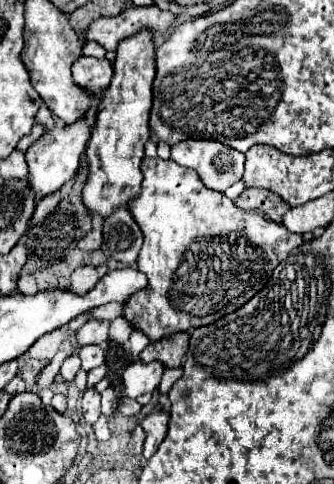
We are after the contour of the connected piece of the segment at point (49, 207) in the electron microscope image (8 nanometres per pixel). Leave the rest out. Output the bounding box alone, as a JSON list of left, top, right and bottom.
[32,191,60,225]

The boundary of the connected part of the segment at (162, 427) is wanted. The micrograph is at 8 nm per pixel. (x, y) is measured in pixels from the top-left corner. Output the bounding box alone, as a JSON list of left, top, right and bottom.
[140,409,168,459]

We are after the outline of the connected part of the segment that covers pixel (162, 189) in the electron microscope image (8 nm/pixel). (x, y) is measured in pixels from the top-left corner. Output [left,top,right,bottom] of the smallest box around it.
[124,157,304,341]

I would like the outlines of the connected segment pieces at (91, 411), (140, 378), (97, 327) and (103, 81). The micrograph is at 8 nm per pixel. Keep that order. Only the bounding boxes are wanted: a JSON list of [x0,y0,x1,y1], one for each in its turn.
[[82,389,100,423],[122,361,164,399],[76,319,110,347],[72,57,114,97]]

